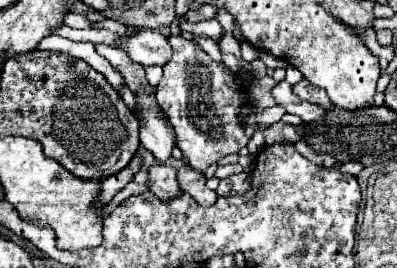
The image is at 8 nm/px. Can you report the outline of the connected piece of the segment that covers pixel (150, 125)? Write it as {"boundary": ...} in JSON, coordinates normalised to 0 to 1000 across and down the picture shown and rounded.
{"boundary":[[[353,347],[343,377],[363,437],[353,459],[353,534],[393,586],[393,601],[418,608],[433,586],[433,556],[443,541],[438,481],[423,451],[403,444],[403,399],[388,362]]]}

